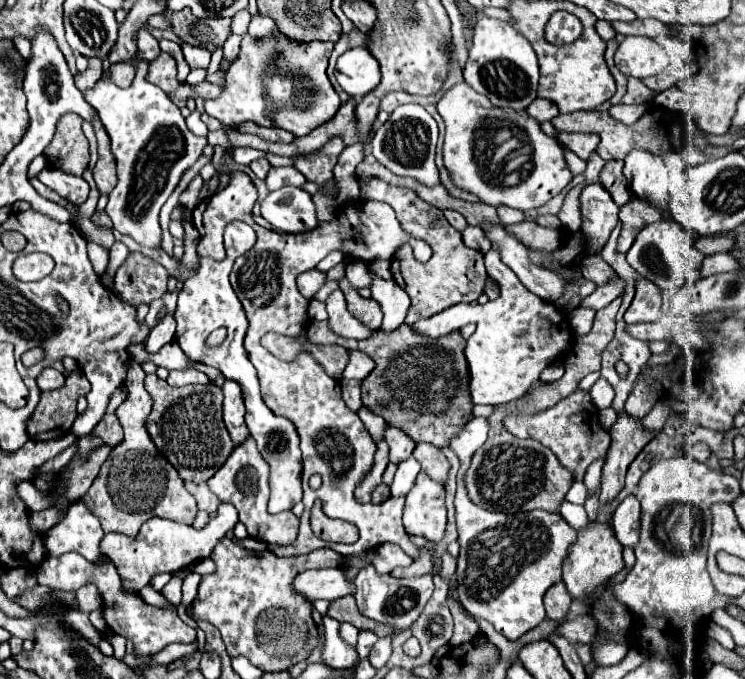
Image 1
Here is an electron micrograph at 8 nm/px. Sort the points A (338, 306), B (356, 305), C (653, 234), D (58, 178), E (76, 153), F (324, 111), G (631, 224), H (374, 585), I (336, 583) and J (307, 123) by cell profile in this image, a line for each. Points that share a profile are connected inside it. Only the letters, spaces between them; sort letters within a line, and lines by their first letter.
A
B
C
D
E
F J
G
H
I

